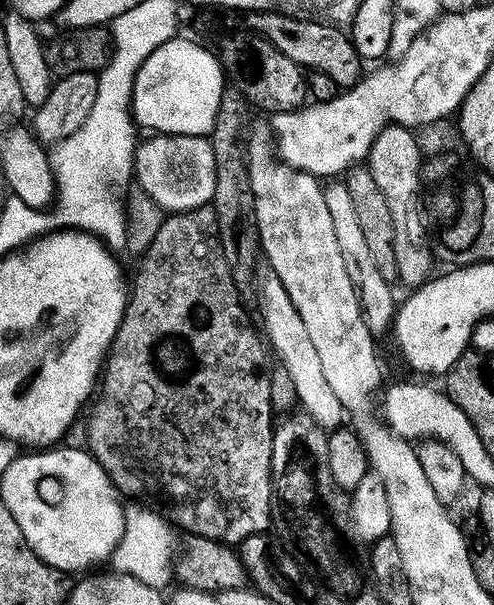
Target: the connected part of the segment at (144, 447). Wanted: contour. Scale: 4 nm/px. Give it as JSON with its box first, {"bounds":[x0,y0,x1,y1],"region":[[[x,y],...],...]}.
{"bounds":[88,205,274,545],"region":[[[207,205],[191,211],[175,211],[167,214],[159,222],[156,237],[150,242],[141,259],[142,264],[139,265],[138,272],[134,275],[134,283],[132,279],[132,286],[128,291],[126,312],[122,314],[122,320],[104,360],[104,370],[100,375],[102,400],[95,407],[94,416],[90,419],[88,450],[94,456],[94,460],[105,469],[123,496],[142,495],[146,487],[151,487],[154,491],[162,490],[168,502],[174,503],[179,499],[184,506],[191,506],[193,534],[231,545],[243,543],[250,535],[261,535],[269,528],[266,526],[270,523],[270,507],[272,511],[270,462],[274,427],[272,422],[270,423],[272,408],[267,376],[264,371],[262,375],[261,365],[254,363],[252,356],[242,356],[242,307],[238,304],[240,295],[226,265],[226,256],[222,254],[218,218],[213,206]]]}

